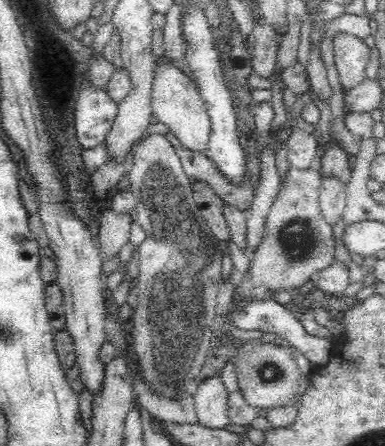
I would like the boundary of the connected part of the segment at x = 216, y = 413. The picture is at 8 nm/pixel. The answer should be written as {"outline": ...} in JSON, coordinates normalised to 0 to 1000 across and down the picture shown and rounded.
{"outline":[[[569,839],[522,852],[501,877],[514,948],[548,962],[595,953],[590,937],[592,883]]]}

